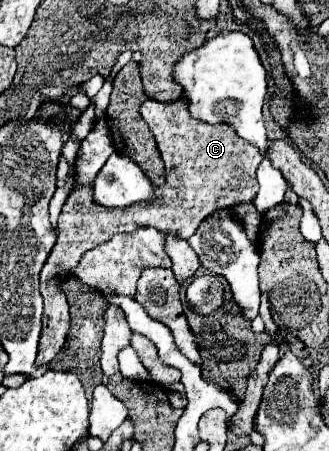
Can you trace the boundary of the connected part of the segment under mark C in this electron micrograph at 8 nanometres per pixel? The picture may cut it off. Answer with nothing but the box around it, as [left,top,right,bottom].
[36,99,262,365]

